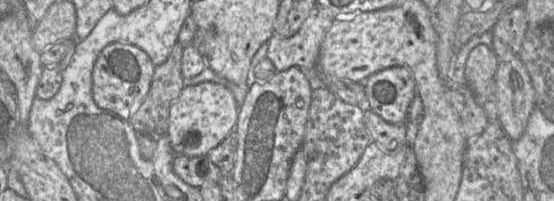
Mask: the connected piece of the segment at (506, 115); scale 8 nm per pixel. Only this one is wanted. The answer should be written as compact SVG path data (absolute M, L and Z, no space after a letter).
M519 57L500 60L494 77L497 85L498 122L512 141L523 135L535 104L535 90Z

